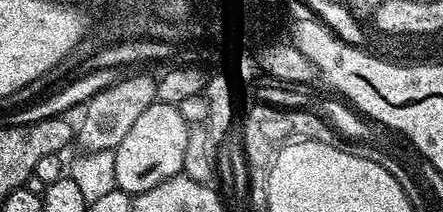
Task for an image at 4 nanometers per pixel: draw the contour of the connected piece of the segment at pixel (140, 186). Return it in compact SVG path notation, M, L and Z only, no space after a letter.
M154 102L142 110L138 122L126 133L126 138L115 148L114 178L116 187L121 192L145 192L154 190L171 176L183 173L187 136L190 124L179 113L177 105Z

